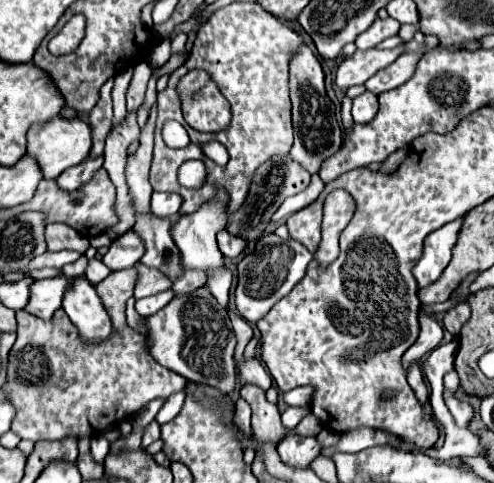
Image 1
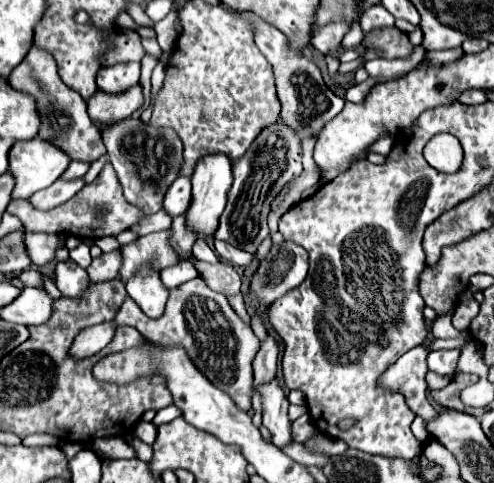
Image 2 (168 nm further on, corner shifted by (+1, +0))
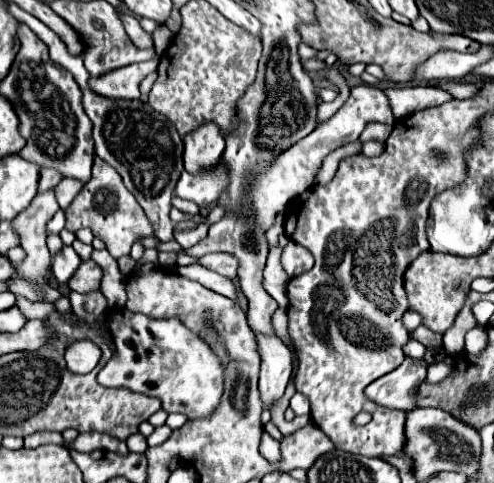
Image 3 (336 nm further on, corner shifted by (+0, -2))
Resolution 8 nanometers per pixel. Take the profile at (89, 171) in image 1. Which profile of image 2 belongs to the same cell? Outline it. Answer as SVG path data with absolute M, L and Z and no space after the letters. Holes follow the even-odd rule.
M58 179L56 183L52 183L50 187L46 187L44 191L38 191L36 195L30 197L32 205L38 209L52 209L58 207L62 203L66 203L70 197L74 197L82 187L84 187L84 179L72 179L72 181L64 181Z

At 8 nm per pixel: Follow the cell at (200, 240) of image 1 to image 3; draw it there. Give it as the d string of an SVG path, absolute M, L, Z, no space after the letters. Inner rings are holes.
M205 121L193 133L187 133L183 143L185 143L183 161L189 173L197 173L203 167L217 165L225 149L225 139L219 127L213 125L211 121Z

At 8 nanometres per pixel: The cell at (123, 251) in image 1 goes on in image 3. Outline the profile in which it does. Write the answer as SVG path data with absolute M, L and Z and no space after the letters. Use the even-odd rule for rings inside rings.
M89 259L89 261L83 261L83 263L79 265L79 269L73 273L73 277L69 279L67 285L69 285L71 291L89 293L89 291L99 289L101 277L103 277L101 267Z

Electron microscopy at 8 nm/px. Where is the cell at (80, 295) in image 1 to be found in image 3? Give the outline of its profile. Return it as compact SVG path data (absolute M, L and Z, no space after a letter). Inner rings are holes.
M65 245L61 251L57 251L53 255L53 275L59 283L67 283L69 277L77 271L81 259L75 253L75 249L71 245Z

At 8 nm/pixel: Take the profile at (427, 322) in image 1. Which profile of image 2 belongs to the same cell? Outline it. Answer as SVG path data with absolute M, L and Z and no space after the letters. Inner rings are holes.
M424 345L410 349L394 365L390 365L390 369L380 377L380 381L390 391L402 393L408 407L416 415L420 415L424 421L432 421L438 417L438 411L426 401L426 355L428 349Z

